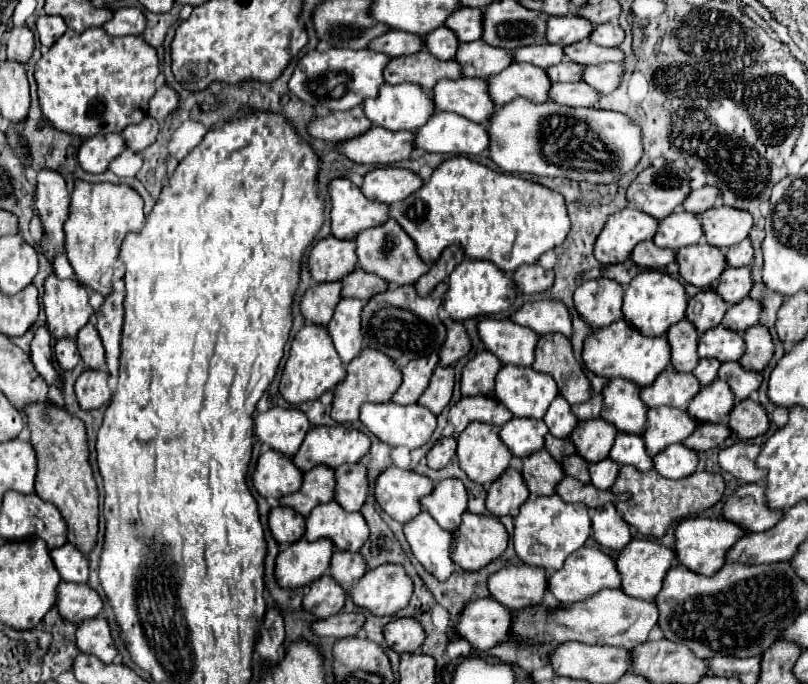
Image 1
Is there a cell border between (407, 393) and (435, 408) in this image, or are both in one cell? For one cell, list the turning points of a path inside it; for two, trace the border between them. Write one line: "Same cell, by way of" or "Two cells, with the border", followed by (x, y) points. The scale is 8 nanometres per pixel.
Two cells, with the border (417, 403), (422, 392), (428, 388), (432, 374), (438, 365)

